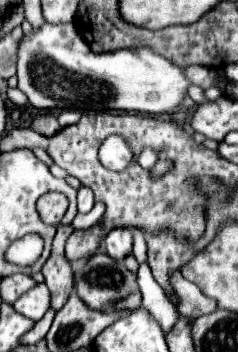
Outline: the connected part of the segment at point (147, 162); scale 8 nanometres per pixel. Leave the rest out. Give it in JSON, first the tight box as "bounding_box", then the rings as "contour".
{"bounding_box":[138,148,158,170],"contour":[[[144,148],[138,158],[138,164],[146,170],[146,168],[152,168],[156,162],[158,162],[158,152],[154,148]]]}

